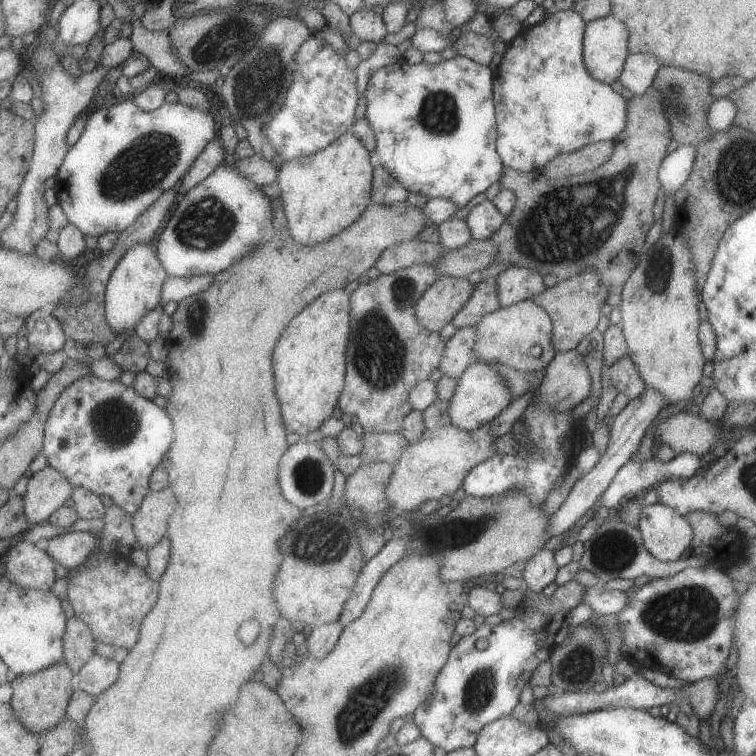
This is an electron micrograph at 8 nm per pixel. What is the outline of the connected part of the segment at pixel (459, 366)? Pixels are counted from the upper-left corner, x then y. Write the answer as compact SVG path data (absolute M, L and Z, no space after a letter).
M462 327L446 343L439 369L450 378L459 379L475 360L476 327Z

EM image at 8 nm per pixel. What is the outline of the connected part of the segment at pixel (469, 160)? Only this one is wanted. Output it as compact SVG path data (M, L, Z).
M460 54L439 63L409 64L402 59L374 74L366 96L366 116L376 131L383 165L406 190L430 199L452 200L462 214L483 196L486 188L502 178L505 166L496 148L498 134L492 82L494 74L488 66Z

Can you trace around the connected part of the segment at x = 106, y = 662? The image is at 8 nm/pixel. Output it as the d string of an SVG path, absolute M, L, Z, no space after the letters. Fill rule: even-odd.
M97 654L82 670L80 688L100 696L120 680L122 664L118 660Z

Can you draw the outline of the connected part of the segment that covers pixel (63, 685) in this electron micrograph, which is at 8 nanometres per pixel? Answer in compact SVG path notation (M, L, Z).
M65 659L64 662L50 666L46 670L36 672L34 674L24 674L17 676L12 682L12 703L18 714L18 718L22 720L22 724L36 732L36 734L44 734L52 728L56 728L64 716L69 714L70 704L73 698L74 672L72 666Z

